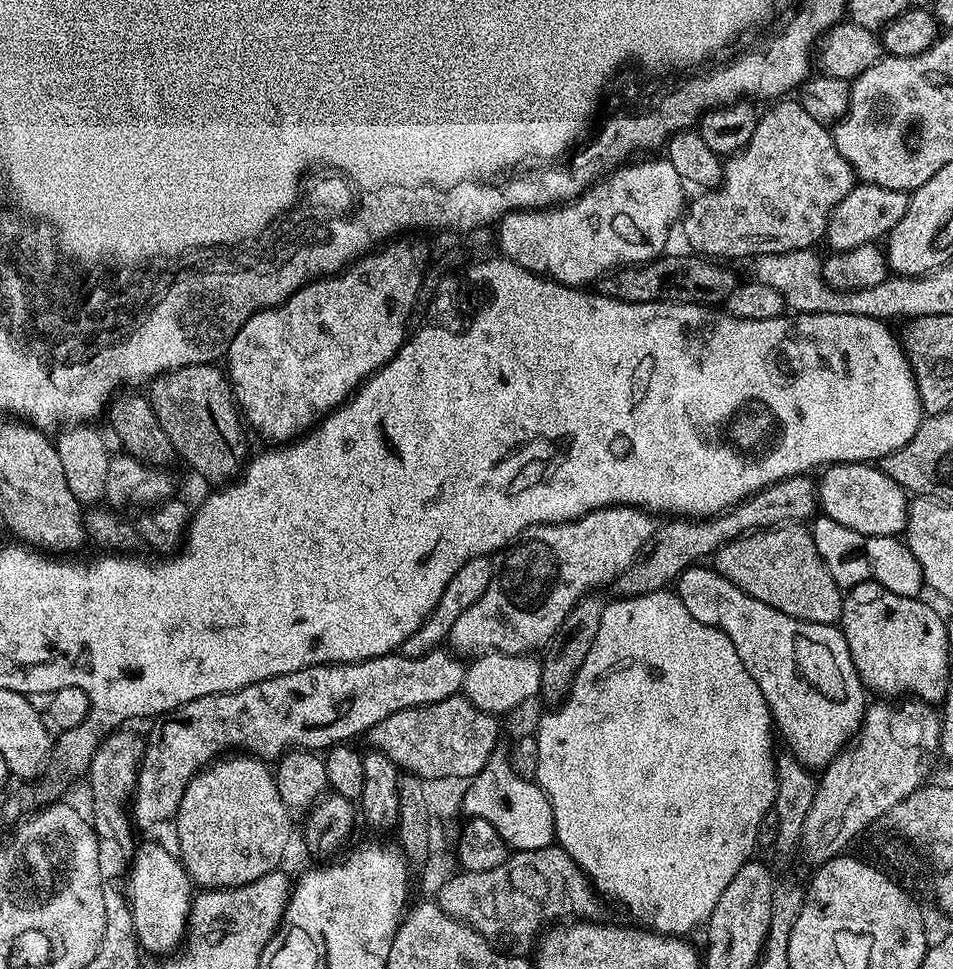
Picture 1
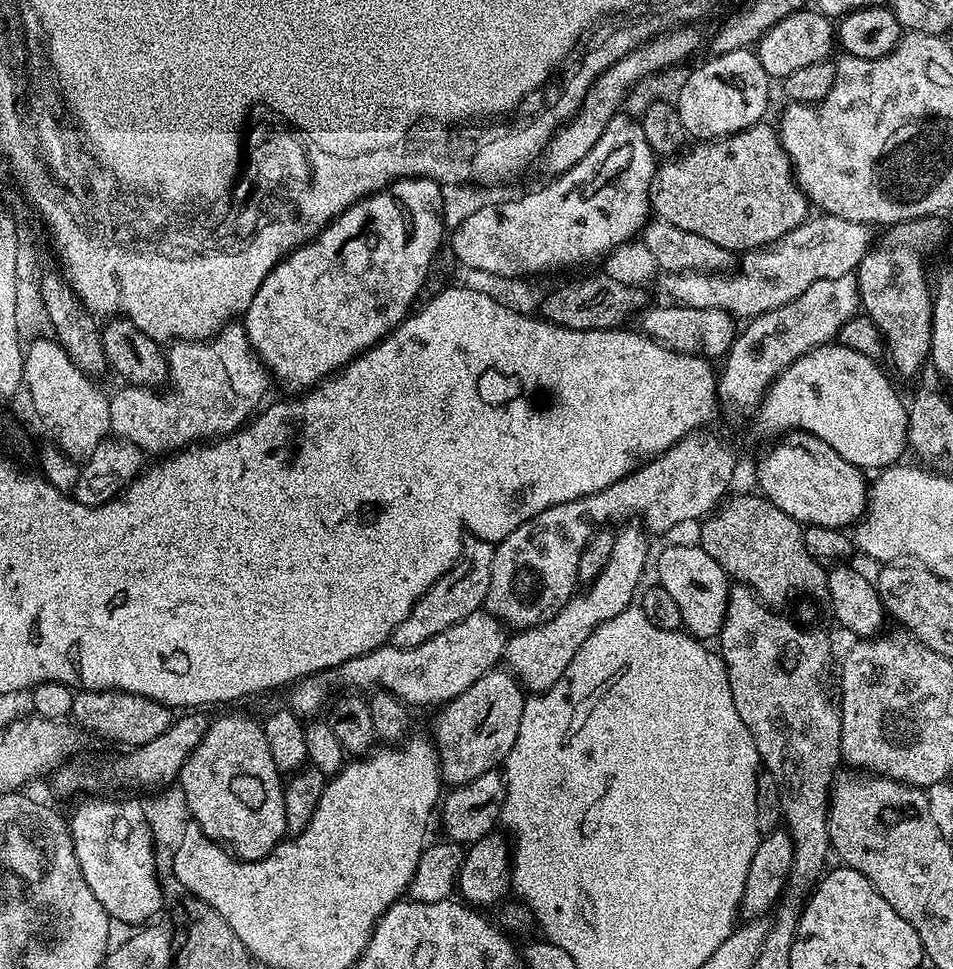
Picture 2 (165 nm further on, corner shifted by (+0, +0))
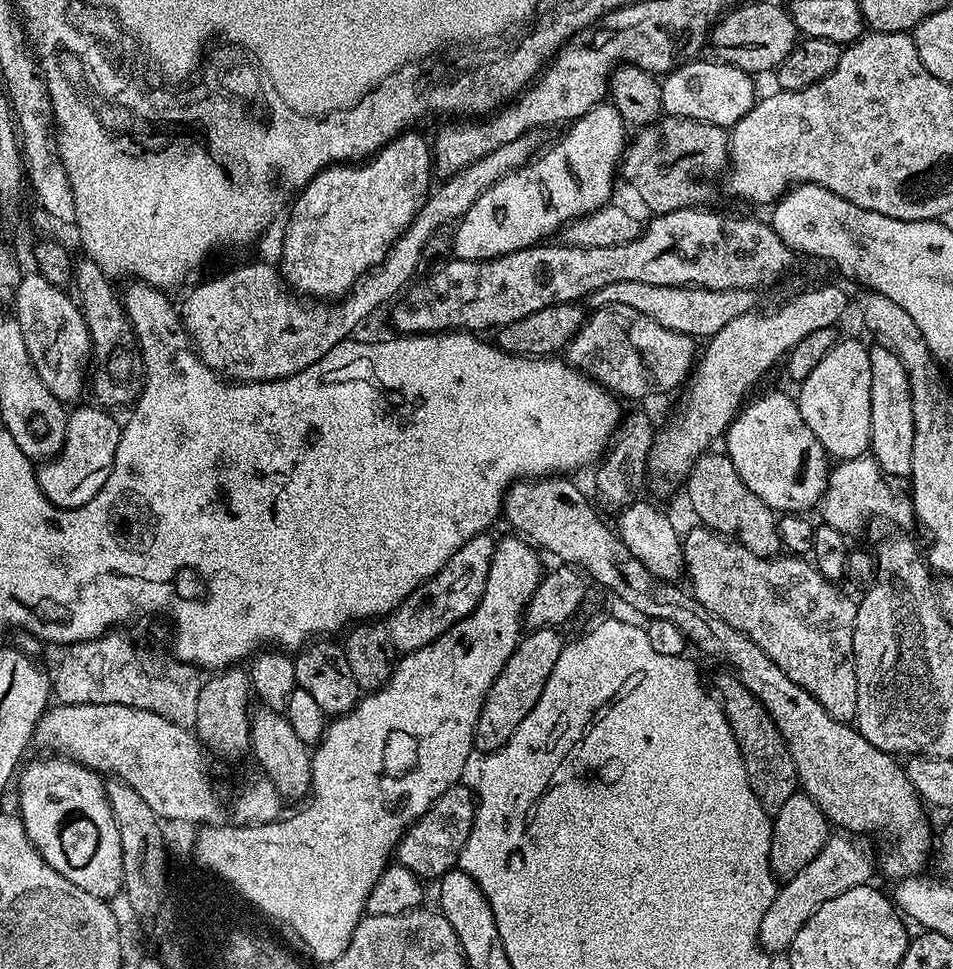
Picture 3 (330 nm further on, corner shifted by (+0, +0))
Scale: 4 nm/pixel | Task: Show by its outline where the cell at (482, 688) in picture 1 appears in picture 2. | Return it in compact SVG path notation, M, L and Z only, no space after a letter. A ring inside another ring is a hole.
M632 526L621 527L615 533L616 541L614 542L614 550L610 554L610 562L606 562L606 570L602 570L602 574L598 574L598 578L594 578L592 584L577 591L572 599L566 602L566 606L562 606L562 610L558 610L558 614L554 614L554 618L548 623L540 624L536 628L525 628L509 635L508 644L504 648L503 663L506 665L507 671L511 672L529 693L543 694L548 692L550 686L554 686L554 682L558 682L558 678L562 678L562 674L566 674L566 666L570 666L570 662L574 662L574 654L578 654L578 650L582 650L582 642L586 642L586 638L590 638L590 634L594 634L594 630L598 626L602 626L602 622L622 614L622 610L633 607L635 600L632 599L636 596L640 575L643 574L644 567L647 564L649 567L650 564L650 556L648 560L648 539L650 536L643 527L628 527Z

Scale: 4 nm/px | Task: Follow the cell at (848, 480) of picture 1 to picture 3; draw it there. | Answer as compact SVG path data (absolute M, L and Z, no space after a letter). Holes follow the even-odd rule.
M768 392L757 400L749 399L737 412L728 426L726 454L742 482L766 502L777 514L808 514L819 505L827 484L830 471L830 457L825 452L822 442L806 426L806 418L802 418L802 410L795 399L792 400L784 392Z

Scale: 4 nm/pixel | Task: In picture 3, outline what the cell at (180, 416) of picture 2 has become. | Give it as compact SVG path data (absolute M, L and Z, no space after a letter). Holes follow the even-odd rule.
M529 134L522 138L514 138L514 142L506 142L506 146L498 146L486 158L466 166L458 174L447 177L440 189L433 191L420 207L420 213L409 226L408 231L401 234L392 244L392 249L386 254L383 264L374 266L358 281L356 287L347 296L335 302L321 302L315 298L301 298L293 294L288 285L284 283L279 271L268 264L244 264L241 268L232 268L205 284L200 284L179 305L180 319L184 328L192 337L194 350L214 371L233 382L247 382L249 380L281 380L287 376L298 374L306 370L306 366L314 366L314 362L321 360L334 346L343 340L349 339L352 332L371 312L379 310L383 304L391 305L413 283L416 271L420 268L420 259L424 256L424 247L428 239L439 230L443 224L451 225L459 221L460 217L474 206L474 202L494 182L498 182L506 174L523 168L537 155L535 135Z

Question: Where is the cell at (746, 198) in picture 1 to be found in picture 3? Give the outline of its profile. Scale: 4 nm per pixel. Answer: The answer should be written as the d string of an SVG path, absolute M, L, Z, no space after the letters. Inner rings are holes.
M665 115L635 135L624 150L622 180L640 195L652 214L703 205L708 188L700 179L716 176L720 171L721 175L730 164L729 133L713 124Z

